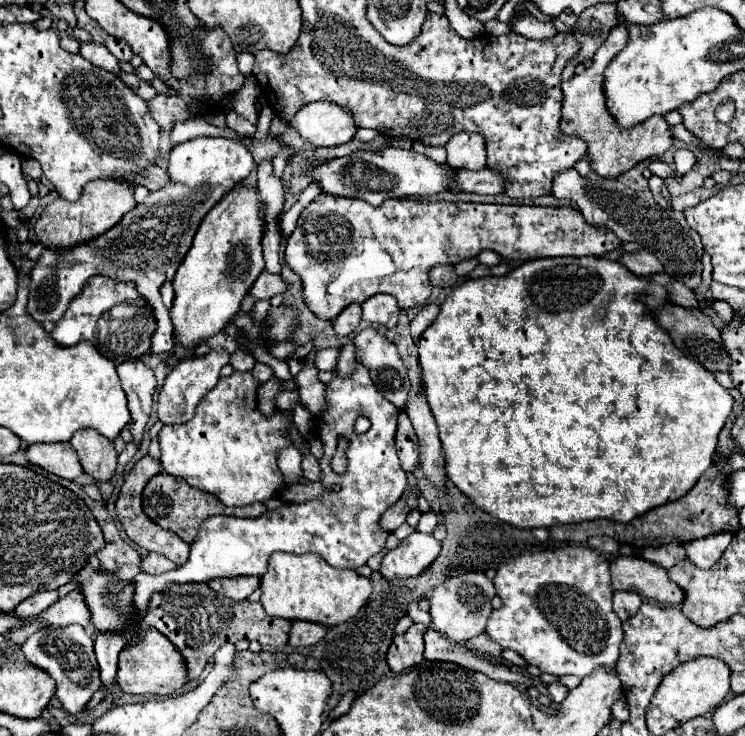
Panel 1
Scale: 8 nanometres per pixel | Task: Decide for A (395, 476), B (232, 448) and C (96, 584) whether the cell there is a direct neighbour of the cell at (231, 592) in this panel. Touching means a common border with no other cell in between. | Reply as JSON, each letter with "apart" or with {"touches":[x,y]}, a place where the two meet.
{"A":{"touches":[233,576]},"B":"apart","C":"apart"}

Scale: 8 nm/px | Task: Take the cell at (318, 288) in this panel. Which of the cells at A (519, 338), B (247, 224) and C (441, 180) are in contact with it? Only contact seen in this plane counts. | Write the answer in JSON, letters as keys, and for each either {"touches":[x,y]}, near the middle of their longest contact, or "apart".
{"A":{"touches":[562,256]},"B":"apart","C":{"touches":[364,200]}}

